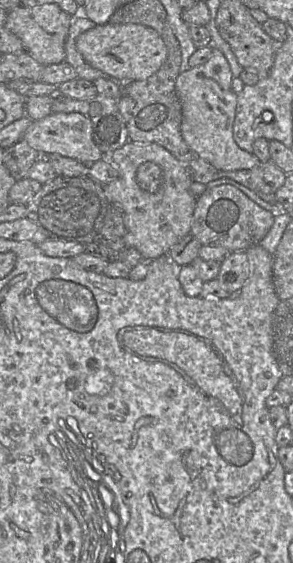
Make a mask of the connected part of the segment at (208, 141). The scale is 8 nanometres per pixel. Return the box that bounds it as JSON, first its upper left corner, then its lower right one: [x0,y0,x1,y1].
[175,48,259,171]

